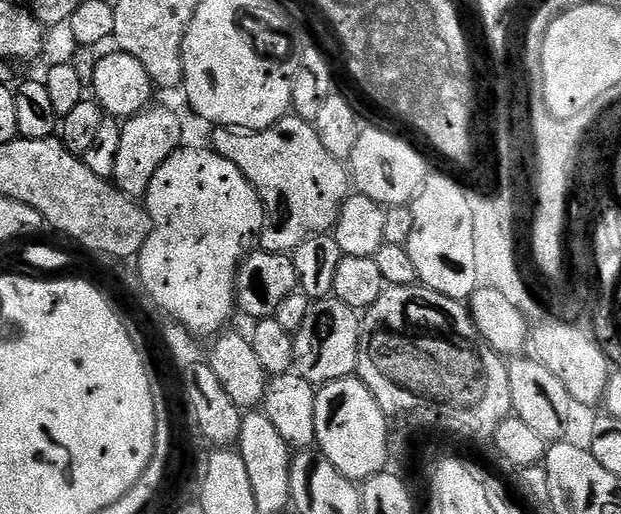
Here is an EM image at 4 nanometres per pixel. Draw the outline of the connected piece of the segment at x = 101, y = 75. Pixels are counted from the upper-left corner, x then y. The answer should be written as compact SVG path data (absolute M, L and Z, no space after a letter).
M120 52L112 53L102 53L95 64L91 93L97 97L98 103L83 100L65 118L60 119L59 137L72 154L84 156L87 148L91 148L95 135L99 133L99 128L107 115L118 120L134 118L154 101L155 87L151 76L147 76L147 68L143 68L143 64L135 60L135 56Z

